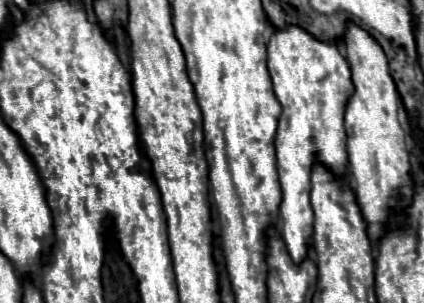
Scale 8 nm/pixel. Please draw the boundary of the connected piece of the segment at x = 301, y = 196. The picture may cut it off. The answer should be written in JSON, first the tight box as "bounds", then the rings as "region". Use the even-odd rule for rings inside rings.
{"bounds":[267,24,353,262],"region":[[[295,24],[275,28],[271,34],[267,44],[267,68],[273,80],[275,96],[281,104],[275,138],[277,174],[281,184],[281,236],[291,258],[301,262],[305,260],[305,254],[309,254],[309,238],[313,234],[313,210],[309,202],[311,166],[317,158],[335,174],[345,174],[347,170],[343,112],[345,102],[353,92],[351,70],[333,42],[317,40],[305,28]]]}

